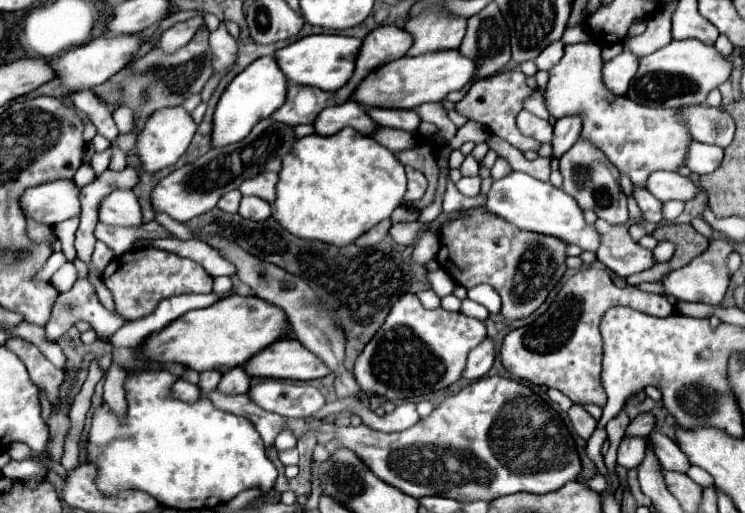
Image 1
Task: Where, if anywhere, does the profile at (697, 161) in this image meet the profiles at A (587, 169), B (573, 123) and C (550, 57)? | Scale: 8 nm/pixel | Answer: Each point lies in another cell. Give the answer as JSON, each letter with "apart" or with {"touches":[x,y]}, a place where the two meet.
{"A":"apart","B":"apart","C":"apart"}

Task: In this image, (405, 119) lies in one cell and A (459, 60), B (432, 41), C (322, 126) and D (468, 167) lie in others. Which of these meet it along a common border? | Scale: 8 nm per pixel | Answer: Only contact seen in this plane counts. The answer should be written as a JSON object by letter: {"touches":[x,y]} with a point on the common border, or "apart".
{"A":{"touches":[385,107]},"B":"apart","C":{"touches":[368,115]},"D":"apart"}

